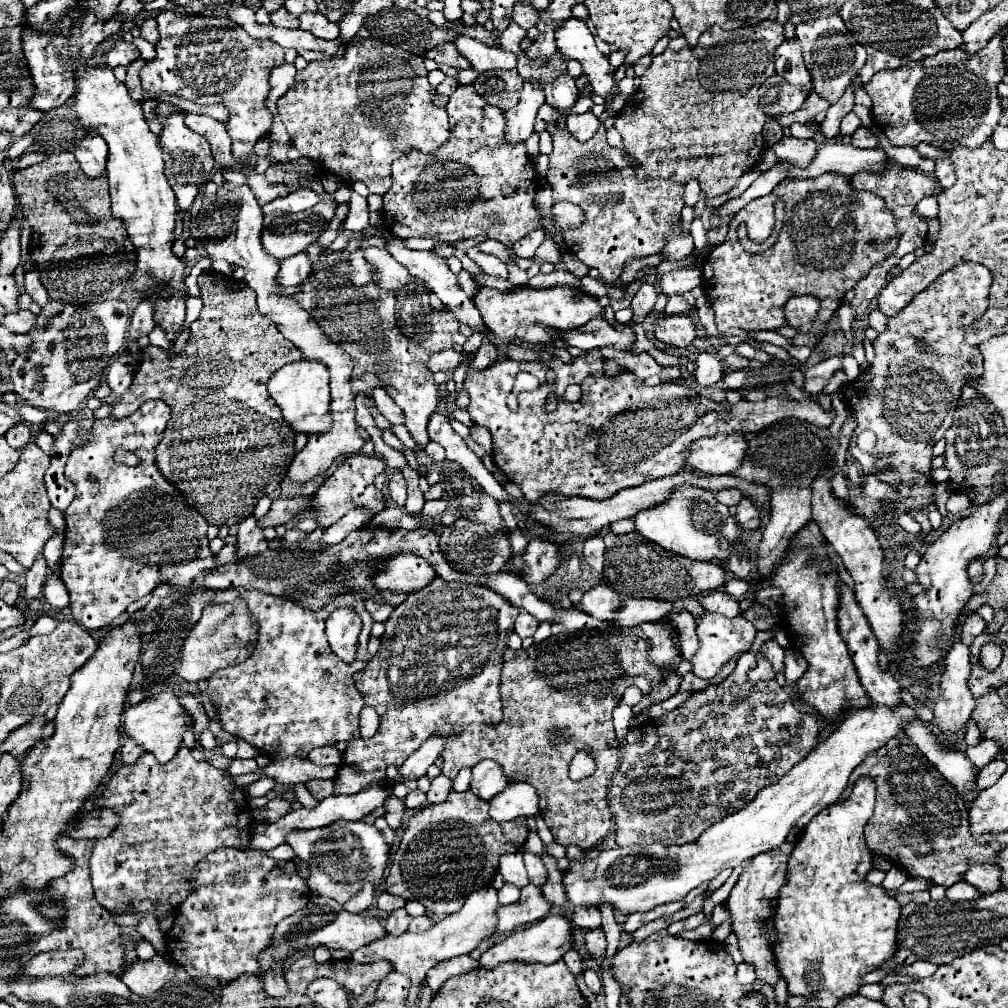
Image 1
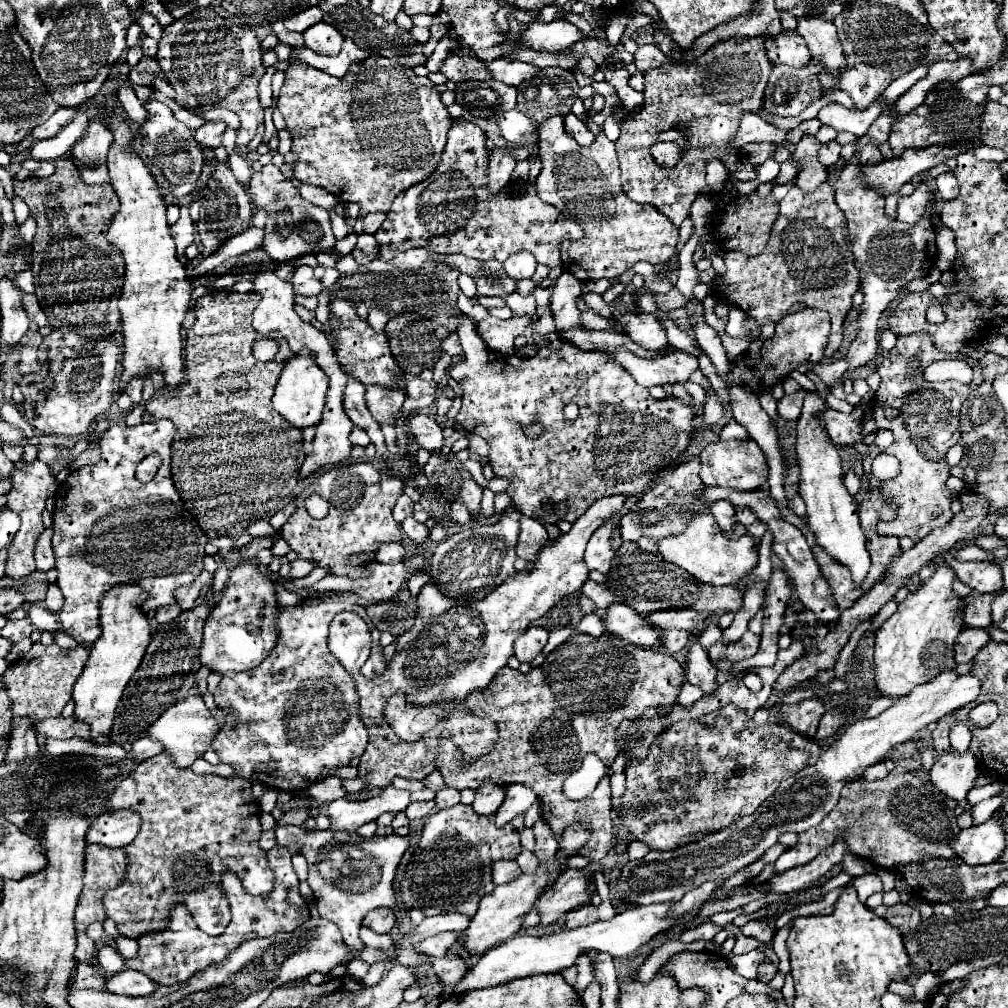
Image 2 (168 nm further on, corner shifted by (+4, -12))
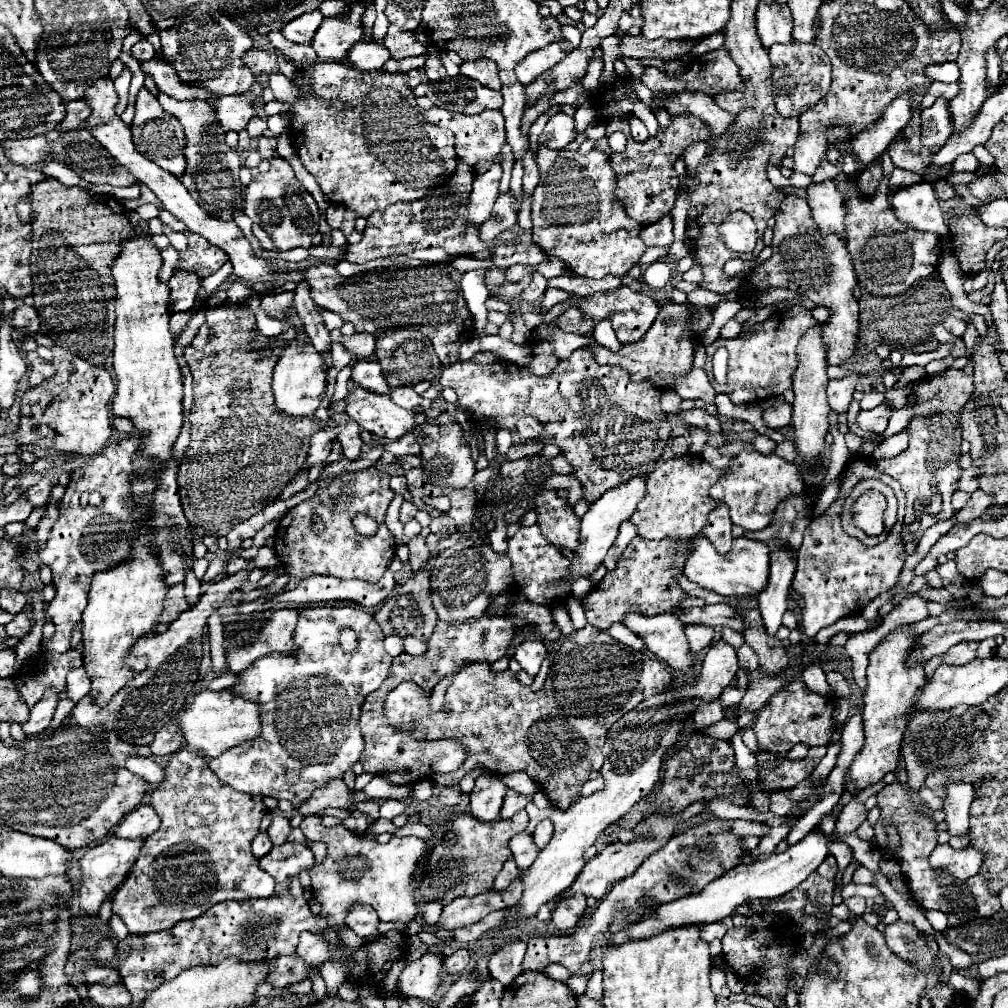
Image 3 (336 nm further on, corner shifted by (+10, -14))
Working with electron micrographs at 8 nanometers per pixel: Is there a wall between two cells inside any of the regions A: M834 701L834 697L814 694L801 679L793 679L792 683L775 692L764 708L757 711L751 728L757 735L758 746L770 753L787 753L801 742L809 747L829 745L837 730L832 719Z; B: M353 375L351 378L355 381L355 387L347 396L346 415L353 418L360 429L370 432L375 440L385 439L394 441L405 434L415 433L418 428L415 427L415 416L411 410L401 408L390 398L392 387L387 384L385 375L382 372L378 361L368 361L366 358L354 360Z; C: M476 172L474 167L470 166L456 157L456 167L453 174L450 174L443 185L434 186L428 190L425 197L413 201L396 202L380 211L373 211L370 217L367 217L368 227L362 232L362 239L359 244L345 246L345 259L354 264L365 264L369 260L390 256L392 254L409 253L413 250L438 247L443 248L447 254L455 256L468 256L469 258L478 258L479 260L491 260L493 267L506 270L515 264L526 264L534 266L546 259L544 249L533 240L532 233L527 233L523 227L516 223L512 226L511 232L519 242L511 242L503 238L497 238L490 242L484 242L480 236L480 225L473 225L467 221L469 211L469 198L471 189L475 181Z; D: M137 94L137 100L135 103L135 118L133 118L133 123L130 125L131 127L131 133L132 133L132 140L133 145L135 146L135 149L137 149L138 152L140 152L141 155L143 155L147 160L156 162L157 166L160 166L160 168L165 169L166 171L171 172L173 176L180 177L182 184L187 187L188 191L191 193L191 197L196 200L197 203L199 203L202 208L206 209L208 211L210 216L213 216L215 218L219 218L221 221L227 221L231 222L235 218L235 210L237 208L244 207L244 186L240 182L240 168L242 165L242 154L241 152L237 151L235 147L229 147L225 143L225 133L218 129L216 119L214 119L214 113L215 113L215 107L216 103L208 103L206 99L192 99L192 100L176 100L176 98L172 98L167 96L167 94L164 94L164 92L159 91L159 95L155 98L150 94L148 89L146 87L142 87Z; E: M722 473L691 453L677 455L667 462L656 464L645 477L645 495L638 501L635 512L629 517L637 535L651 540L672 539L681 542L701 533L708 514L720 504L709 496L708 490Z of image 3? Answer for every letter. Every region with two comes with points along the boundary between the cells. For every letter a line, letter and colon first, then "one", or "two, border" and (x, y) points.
A: one
B: two, border (355, 385), (357, 384), (365, 390), (375, 393), (389, 395)
C: one
D: two, border (156, 97), (158, 103), (180, 124), (185, 136), (186, 167), (180, 177)
E: one

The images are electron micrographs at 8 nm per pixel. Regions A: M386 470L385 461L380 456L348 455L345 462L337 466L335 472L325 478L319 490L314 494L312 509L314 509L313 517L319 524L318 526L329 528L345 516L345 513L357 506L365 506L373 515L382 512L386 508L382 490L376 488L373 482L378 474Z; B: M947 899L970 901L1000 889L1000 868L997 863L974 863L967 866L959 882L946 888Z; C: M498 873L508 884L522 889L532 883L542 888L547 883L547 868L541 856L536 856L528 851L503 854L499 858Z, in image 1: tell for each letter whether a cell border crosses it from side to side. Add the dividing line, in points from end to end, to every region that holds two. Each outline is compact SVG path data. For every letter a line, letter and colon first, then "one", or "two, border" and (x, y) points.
A: one
B: two, border (961, 880), (972, 884), (982, 893)
C: two, border (522, 852), (523, 865), (530, 882)

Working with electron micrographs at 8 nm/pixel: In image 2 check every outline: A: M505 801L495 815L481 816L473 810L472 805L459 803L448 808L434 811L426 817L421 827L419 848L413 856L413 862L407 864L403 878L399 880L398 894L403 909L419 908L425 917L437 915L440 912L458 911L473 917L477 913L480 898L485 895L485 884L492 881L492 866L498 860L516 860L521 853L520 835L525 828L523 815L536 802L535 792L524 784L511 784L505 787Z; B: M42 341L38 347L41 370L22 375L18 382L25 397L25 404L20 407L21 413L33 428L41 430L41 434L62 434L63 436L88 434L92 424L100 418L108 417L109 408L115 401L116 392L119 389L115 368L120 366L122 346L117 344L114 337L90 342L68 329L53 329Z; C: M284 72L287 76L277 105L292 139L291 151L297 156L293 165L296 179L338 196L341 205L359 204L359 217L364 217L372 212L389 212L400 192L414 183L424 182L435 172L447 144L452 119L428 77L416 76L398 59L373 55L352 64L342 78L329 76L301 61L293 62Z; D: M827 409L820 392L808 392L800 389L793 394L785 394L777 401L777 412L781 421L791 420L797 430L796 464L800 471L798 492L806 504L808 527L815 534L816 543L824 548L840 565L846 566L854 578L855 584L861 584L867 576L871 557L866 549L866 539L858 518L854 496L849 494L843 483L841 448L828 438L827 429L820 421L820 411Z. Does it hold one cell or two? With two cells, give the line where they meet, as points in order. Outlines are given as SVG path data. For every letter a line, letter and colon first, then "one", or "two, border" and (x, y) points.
A: two, border (494, 815), (494, 823), (498, 826), (504, 825), (519, 813), (522, 815)
B: one
C: one
D: two, border (806, 391), (801, 411), (794, 423)

